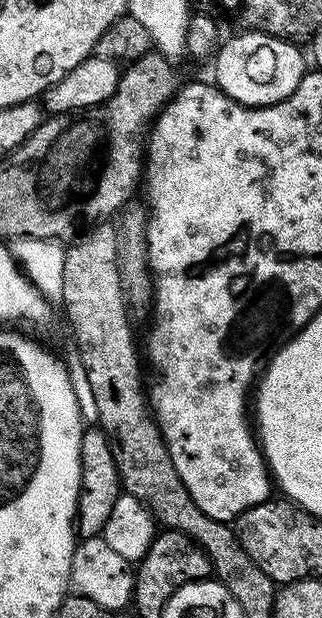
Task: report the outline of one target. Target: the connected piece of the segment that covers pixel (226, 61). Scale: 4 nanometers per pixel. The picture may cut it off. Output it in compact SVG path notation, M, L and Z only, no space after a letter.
M241 31L241 36L233 40L225 39L222 47L214 57L216 64L215 83L231 100L246 104L249 108L265 108L267 104L277 104L294 90L298 90L298 82L302 82L306 71L306 56L299 52L296 46L276 46L273 37L265 32Z

